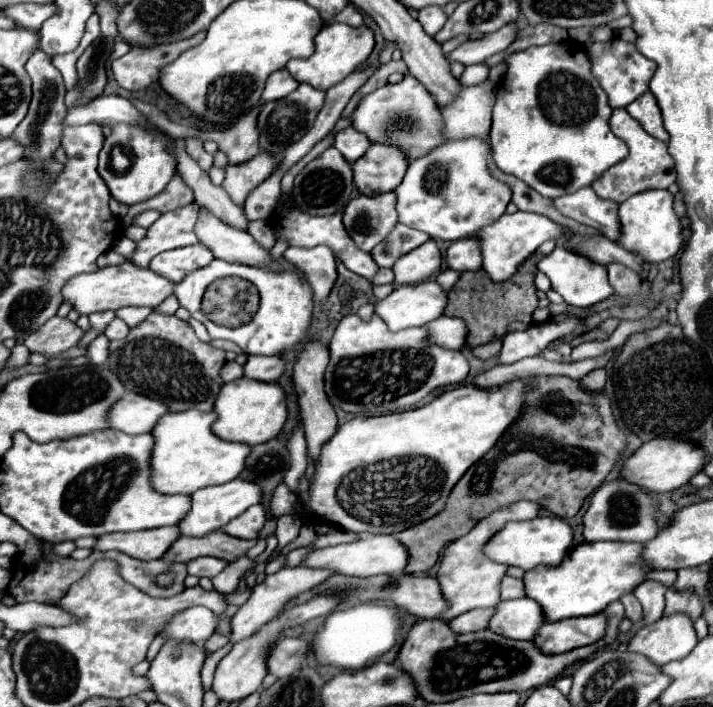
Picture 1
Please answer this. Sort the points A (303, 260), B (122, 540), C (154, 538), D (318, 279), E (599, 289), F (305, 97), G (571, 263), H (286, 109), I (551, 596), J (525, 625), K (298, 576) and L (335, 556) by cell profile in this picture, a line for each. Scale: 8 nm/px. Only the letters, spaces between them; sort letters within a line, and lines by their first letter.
A D
B C
E G
F H
I
J
K
L

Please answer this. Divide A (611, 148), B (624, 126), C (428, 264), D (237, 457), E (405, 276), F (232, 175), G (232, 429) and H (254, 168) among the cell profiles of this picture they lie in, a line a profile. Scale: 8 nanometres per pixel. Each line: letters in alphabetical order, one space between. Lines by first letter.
A
B
C E
D
F H
G

